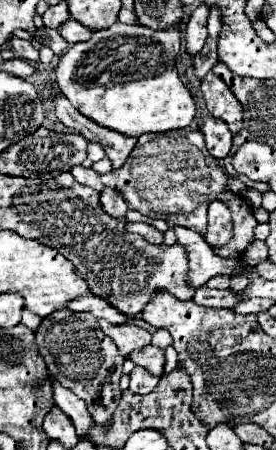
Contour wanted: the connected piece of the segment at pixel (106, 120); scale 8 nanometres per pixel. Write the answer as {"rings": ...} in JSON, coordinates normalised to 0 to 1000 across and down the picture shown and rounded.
{"rings":[[[413,51],[399,64],[370,64],[370,69],[348,69],[333,73],[333,87],[312,91],[312,96],[283,96],[283,100],[261,100],[210,136],[203,144],[203,184],[217,193],[217,202],[239,211],[239,220],[304,256],[319,260],[326,269],[384,282],[384,287],[406,287],[406,291],[428,291],[442,300],[464,300],[464,304],[507,304],[522,296],[594,296],[594,291],[623,291],[623,287],[667,287],[688,278],[688,269],[703,264],[703,251],[710,251],[710,233],[688,216],[688,202],[667,193],[667,184],[652,180],[645,171],[645,158],[638,158],[638,144],[630,144],[630,131],[645,122],[645,109],[652,109],[652,64],[601,64],[601,69],[551,69],[536,60],[507,60],[507,56],[449,56],[449,51]]]}

